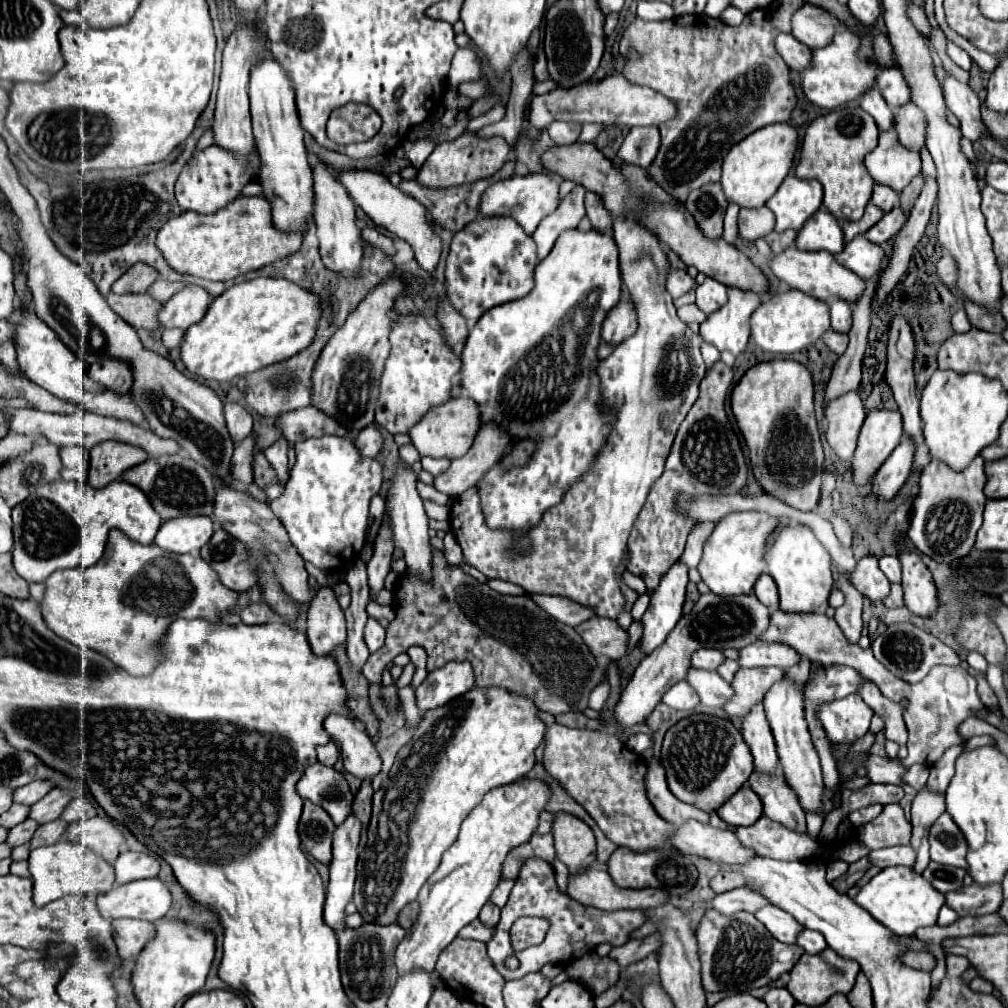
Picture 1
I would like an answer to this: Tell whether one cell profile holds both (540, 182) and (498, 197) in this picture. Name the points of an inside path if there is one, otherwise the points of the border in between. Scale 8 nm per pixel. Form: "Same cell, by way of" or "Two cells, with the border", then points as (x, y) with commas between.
Same cell, by way of (516, 187)

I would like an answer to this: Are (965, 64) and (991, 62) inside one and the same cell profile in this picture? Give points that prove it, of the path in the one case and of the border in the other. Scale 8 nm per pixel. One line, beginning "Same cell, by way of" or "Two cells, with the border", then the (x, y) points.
Two cells, with the border (949, 40), (955, 43), (955, 45), (961, 47), (961, 49), (964, 49), (969, 54), (969, 57), (973, 59), (974, 62)

